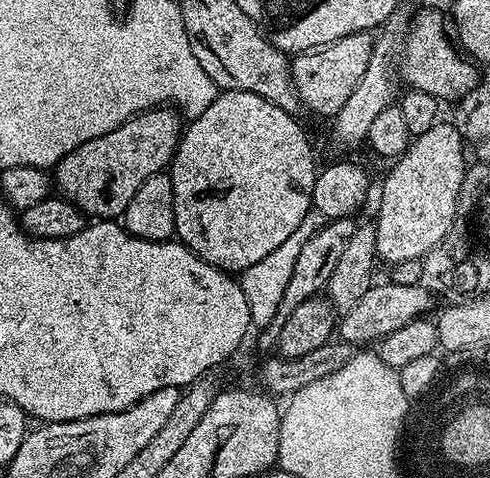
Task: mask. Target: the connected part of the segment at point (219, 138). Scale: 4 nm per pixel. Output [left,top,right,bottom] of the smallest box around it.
[169,91,317,273]

